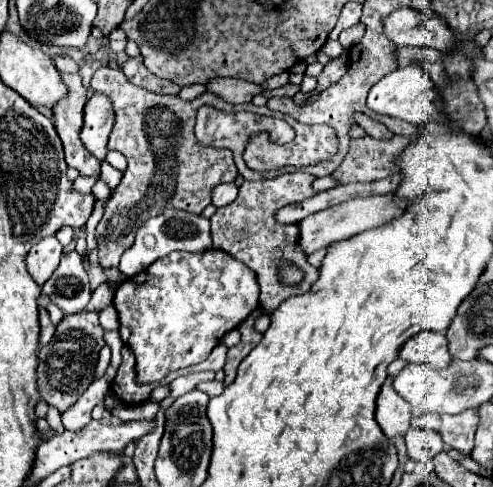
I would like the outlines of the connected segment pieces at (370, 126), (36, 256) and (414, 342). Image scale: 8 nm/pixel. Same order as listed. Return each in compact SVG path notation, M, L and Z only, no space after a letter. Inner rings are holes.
M355 113L355 121L357 121L368 135L376 139L389 139L389 137L393 137L393 133L391 133L385 125L373 121L371 117L367 117L367 115L363 115L363 113Z
M55 235L41 239L37 245L31 247L31 251L27 253L27 271L29 275L43 285L47 281L47 277L51 277L55 265L59 265L63 253L63 245L57 241Z
M423 331L411 337L397 353L405 363L427 363L433 369L443 369L451 363L447 339L443 333Z

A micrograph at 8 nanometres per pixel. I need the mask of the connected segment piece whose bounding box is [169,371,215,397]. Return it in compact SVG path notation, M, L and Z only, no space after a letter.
M203 371L203 373L191 373L191 375L185 375L185 377L177 377L173 383L169 383L169 395L171 397L181 397L181 395L197 389L199 383L205 383L205 381L211 381L211 379L215 379L213 371Z

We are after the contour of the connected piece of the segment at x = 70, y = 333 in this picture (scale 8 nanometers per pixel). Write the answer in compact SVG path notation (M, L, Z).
M81 311L71 317L63 317L57 325L53 339L39 351L39 365L37 365L37 389L41 397L57 407L61 413L69 409L77 397L91 385L95 375L95 365L101 347L105 345L103 327L99 325L97 311Z

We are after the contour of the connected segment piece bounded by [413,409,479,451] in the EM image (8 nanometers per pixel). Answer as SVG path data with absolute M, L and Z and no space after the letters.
M469 409L467 413L459 415L421 415L413 419L413 425L419 425L423 429L435 429L441 433L443 441L459 451L471 451L473 449L473 437L477 429L477 411Z

